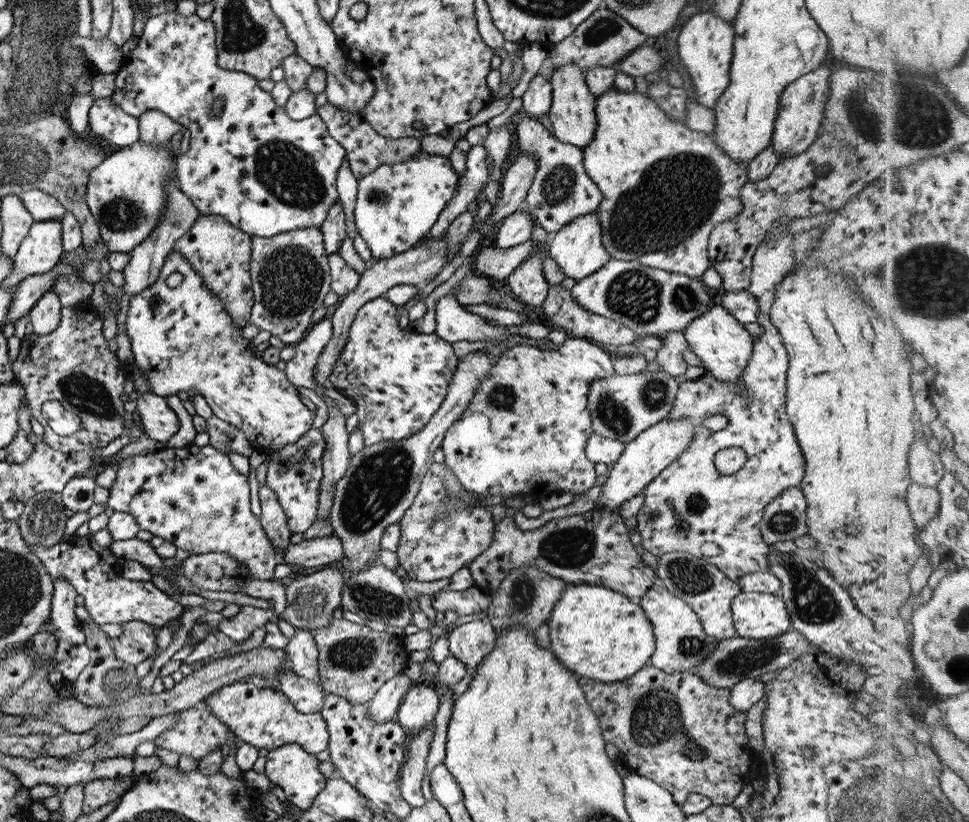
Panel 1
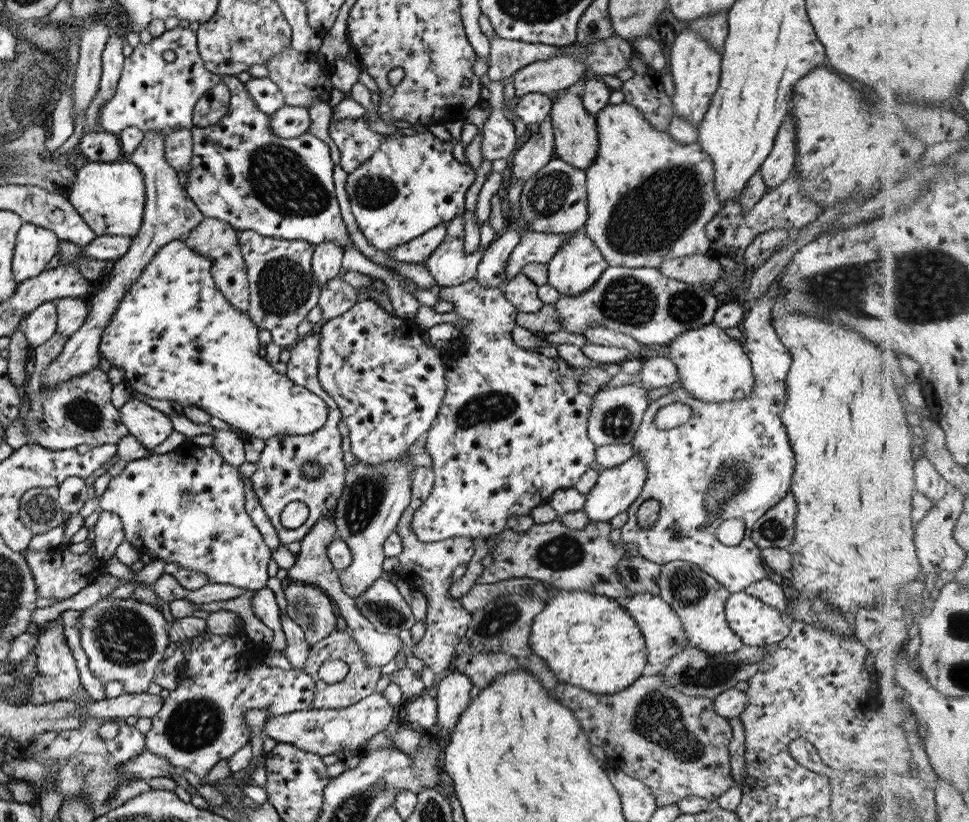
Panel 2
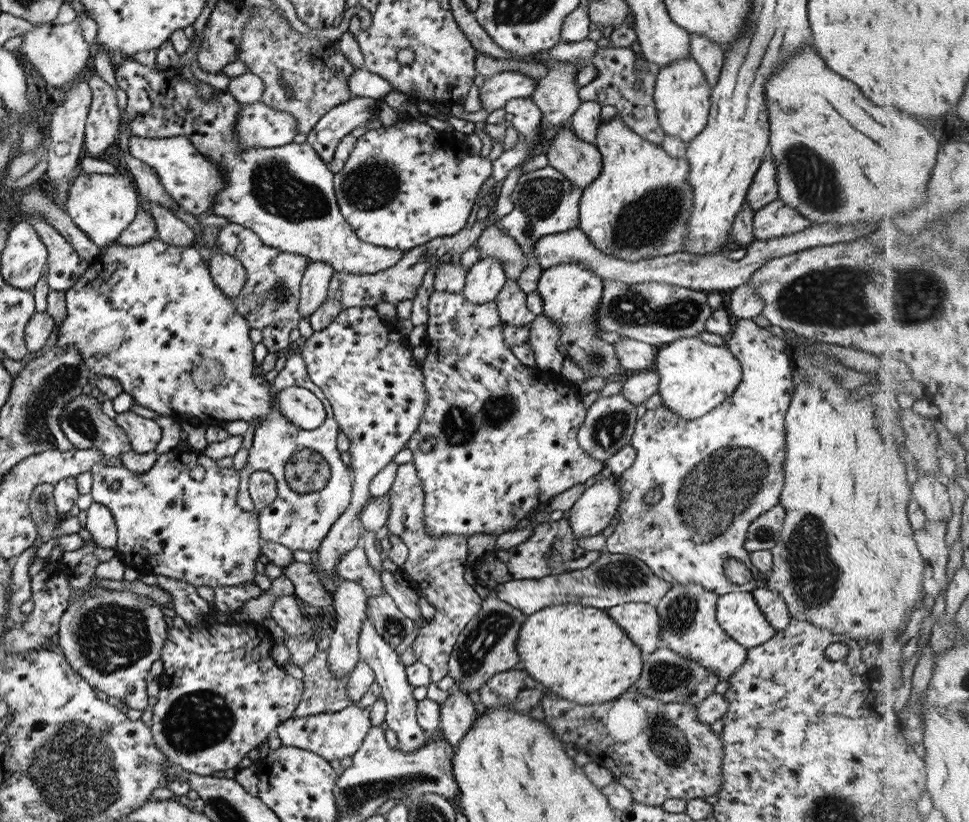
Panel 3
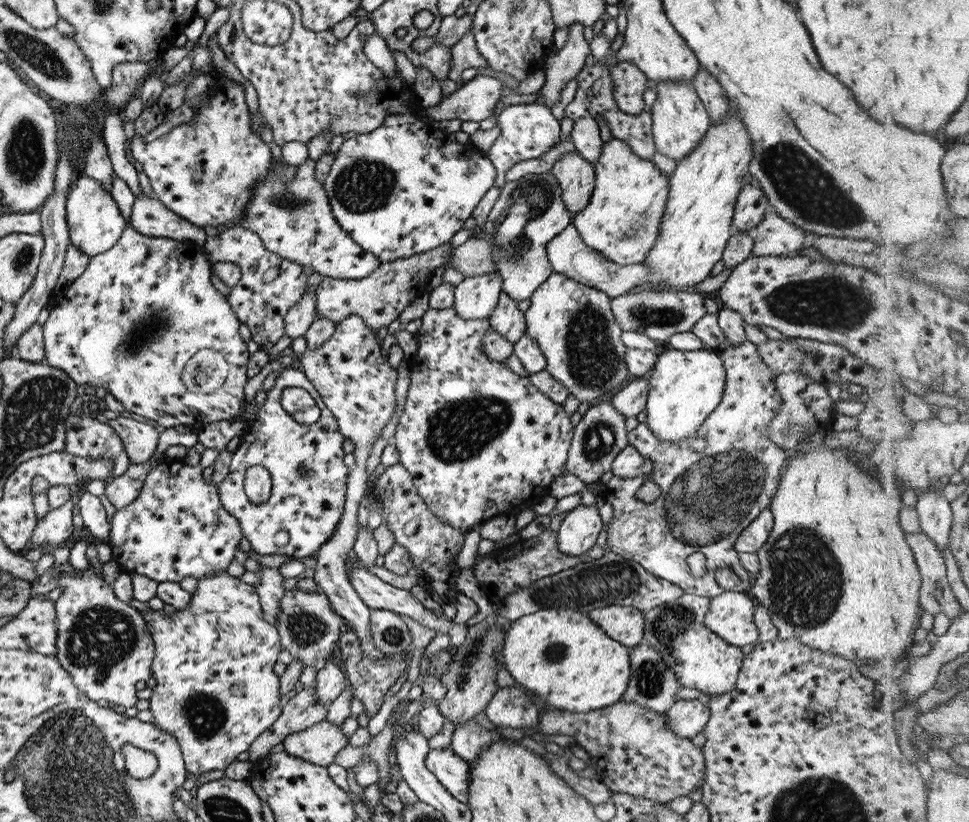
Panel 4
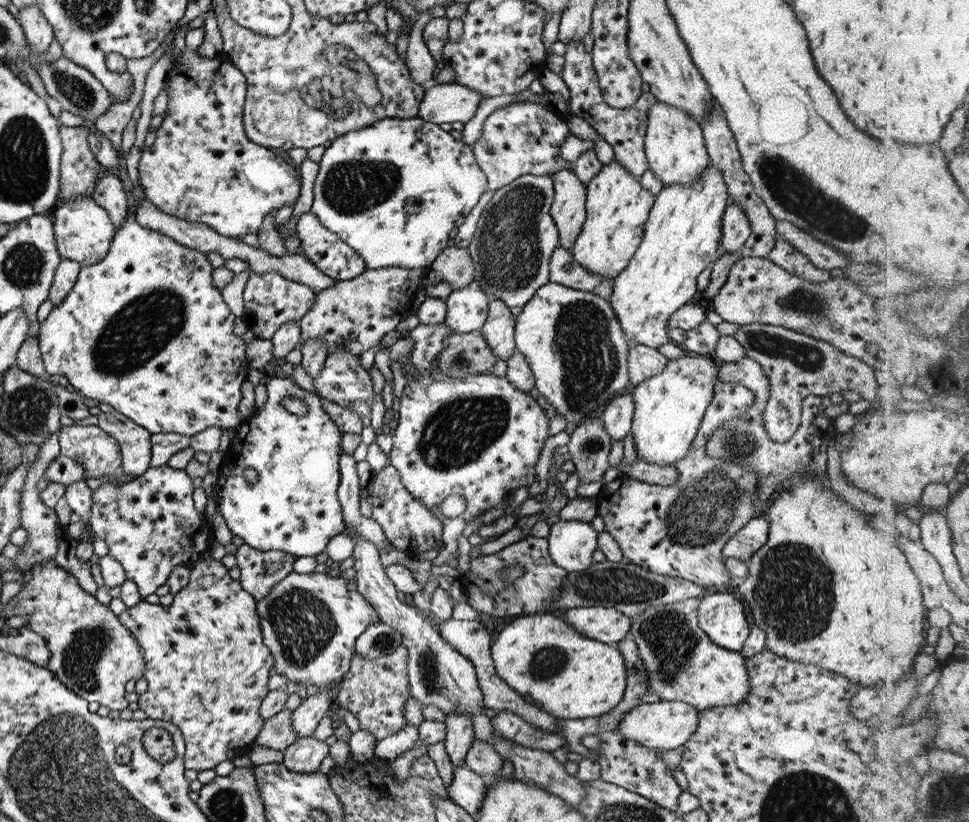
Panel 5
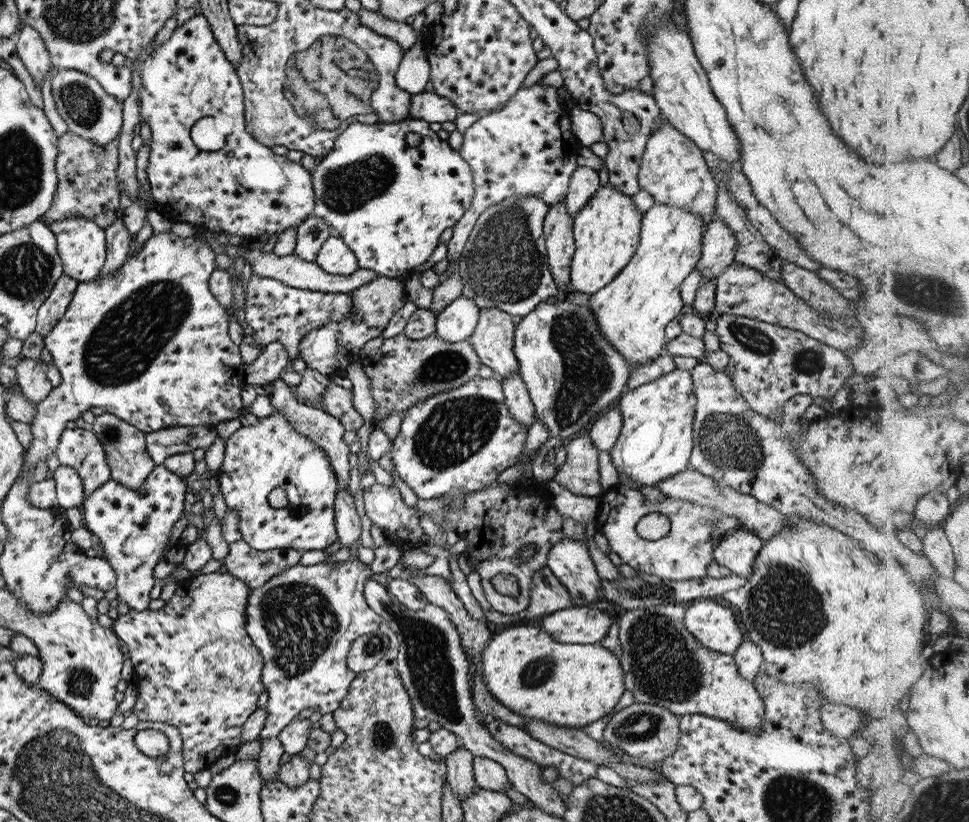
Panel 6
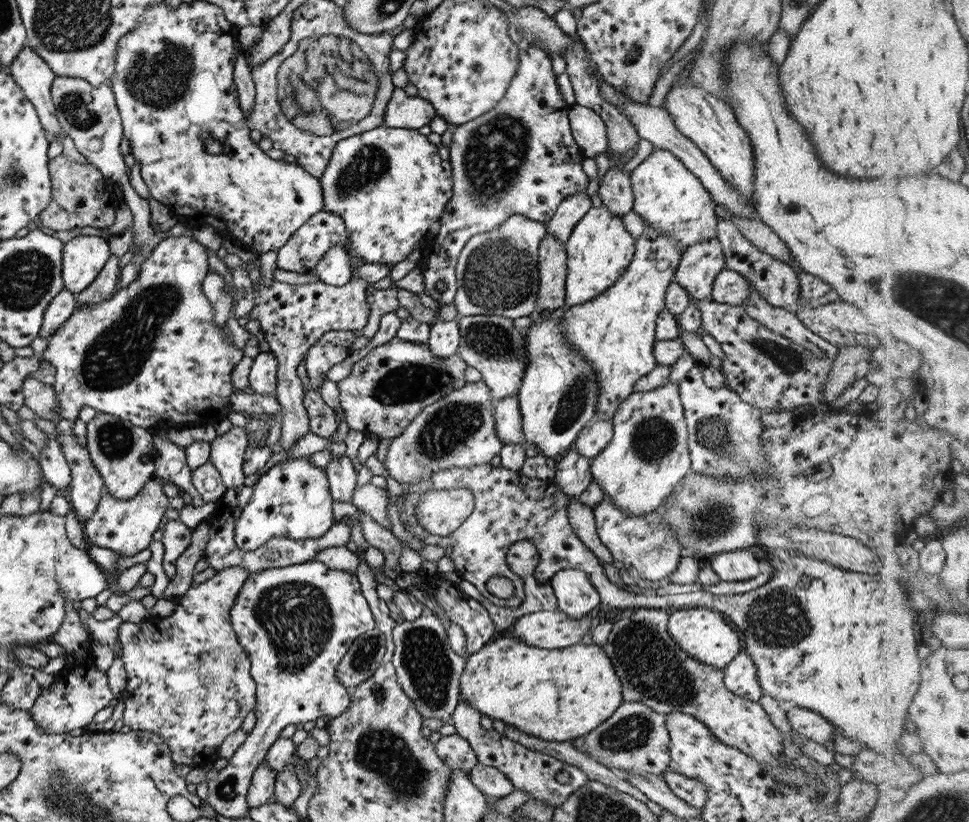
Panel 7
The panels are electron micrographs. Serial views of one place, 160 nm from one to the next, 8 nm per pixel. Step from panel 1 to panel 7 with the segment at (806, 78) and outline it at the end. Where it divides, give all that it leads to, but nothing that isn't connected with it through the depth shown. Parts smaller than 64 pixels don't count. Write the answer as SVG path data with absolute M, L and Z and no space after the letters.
M716 238L701 241L683 250L671 282L683 288L689 298L708 300L715 276L724 267L720 242Z

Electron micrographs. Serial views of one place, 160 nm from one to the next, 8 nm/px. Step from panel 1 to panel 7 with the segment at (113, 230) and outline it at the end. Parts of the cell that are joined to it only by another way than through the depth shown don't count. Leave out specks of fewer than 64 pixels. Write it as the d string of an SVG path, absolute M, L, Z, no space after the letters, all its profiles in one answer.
M79 235L62 244L61 281L69 294L79 294L91 285L110 255L108 241L101 236Z

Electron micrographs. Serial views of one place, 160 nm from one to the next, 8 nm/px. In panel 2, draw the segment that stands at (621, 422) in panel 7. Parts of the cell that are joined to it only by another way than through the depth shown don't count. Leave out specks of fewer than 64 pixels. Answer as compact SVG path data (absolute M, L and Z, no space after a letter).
M707 323L702 327L691 329L677 335L665 347L665 358L669 358L676 366L678 380L681 388L687 391L693 398L707 403L718 403L727 400L739 400L748 396L752 391L753 377L749 359L738 340L730 338L722 328L716 324Z

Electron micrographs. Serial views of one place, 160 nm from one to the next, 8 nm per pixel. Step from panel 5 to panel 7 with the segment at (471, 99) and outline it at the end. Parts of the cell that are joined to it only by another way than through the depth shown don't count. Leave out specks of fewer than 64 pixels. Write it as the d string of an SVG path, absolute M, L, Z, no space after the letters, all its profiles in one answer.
M394 88L384 109L382 125L389 128L418 129L429 124L436 110L428 100L417 95L407 96L401 88Z

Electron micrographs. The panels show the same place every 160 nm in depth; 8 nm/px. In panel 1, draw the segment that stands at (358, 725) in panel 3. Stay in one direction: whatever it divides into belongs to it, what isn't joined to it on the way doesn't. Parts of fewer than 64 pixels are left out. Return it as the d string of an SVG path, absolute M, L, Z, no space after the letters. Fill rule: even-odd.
M403 673L384 682L371 701L367 702L370 719L378 723L395 720L397 708L411 688L412 682ZM233 683L211 692L205 705L221 724L224 724L236 737L237 742L247 743L255 748L273 750L285 744L297 744L307 754L317 754L325 750L328 733L320 713L303 714L297 712L285 701L277 687L272 685L257 688L252 683Z

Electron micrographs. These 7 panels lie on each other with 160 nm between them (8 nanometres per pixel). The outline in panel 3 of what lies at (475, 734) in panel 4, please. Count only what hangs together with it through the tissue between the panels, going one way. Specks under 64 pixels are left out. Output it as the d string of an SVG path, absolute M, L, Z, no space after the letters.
M459 690L451 692L440 705L438 710L440 732L442 738L451 746L455 747L477 718L473 705L470 697Z

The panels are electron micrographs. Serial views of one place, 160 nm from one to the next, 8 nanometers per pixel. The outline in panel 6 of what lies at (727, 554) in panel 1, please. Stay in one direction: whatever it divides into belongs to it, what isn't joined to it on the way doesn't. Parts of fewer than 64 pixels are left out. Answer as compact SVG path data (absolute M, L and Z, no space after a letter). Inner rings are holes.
M615 483L595 497L597 501L595 528L602 534L617 554L621 562L630 566L635 573L647 573L662 579L685 581L706 576L707 564L711 562L717 539L711 537L718 519L723 515L703 505L665 497L651 501L639 490ZM656 512L667 516L670 522L669 532L657 540L645 540L635 530L639 518ZM717 518L717 521L716 521Z

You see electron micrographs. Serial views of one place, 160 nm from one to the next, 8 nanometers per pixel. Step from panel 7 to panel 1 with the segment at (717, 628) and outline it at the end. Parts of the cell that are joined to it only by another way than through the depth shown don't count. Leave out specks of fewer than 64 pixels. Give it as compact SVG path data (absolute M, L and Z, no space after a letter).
M740 592L730 604L732 626L740 638L767 640L790 629L785 603L768 592Z

